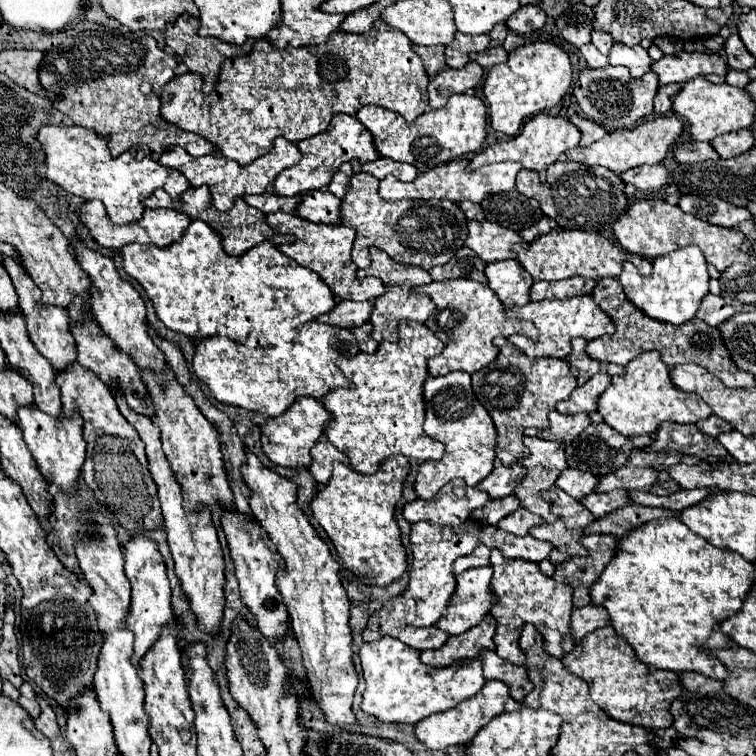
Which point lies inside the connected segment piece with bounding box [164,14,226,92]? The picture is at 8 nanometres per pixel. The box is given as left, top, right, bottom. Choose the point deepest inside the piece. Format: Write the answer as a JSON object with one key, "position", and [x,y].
{"position":[202,55]}

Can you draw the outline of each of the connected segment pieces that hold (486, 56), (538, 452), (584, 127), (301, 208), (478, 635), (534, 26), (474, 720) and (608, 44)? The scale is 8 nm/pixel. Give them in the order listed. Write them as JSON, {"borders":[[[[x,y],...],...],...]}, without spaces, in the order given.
{"borders":[[[[498,46],[498,48],[488,48],[486,52],[480,52],[480,54],[472,52],[472,54],[468,54],[468,56],[470,56],[470,60],[478,62],[484,70],[488,70],[488,68],[494,66],[494,64],[502,64],[502,62],[508,60],[508,54],[506,54],[506,50],[504,50],[502,46]]],[[[524,436],[524,446],[528,448],[528,456],[518,460],[518,464],[522,464],[526,468],[526,476],[520,480],[520,484],[514,488],[514,496],[520,500],[520,506],[526,508],[532,514],[538,514],[544,522],[554,522],[556,516],[550,514],[550,504],[540,496],[542,490],[548,490],[554,486],[556,478],[560,476],[560,472],[566,468],[566,456],[564,456],[564,448],[558,442],[548,442],[548,440],[540,440],[540,438],[530,438]]],[[[572,116],[570,122],[572,122],[572,124],[580,130],[580,134],[582,134],[580,146],[588,146],[588,144],[604,138],[604,132],[606,132],[606,130],[604,130],[602,126],[598,126],[596,122],[592,122],[592,120],[586,120],[586,118],[580,118],[580,116]]],[[[312,190],[302,196],[296,206],[296,214],[308,222],[316,224],[338,224],[340,220],[340,200],[328,190]]],[[[484,616],[476,626],[472,626],[464,634],[450,636],[442,648],[420,652],[420,662],[434,668],[452,666],[458,662],[470,662],[480,654],[480,650],[492,648],[494,630],[496,622],[492,622],[492,616]]],[[[520,6],[508,20],[506,26],[516,34],[528,34],[536,32],[544,26],[546,14],[540,10],[540,6]]],[[[486,680],[484,688],[476,696],[460,702],[460,706],[454,706],[452,710],[446,710],[444,714],[434,714],[432,718],[424,718],[424,722],[416,724],[414,734],[418,742],[422,742],[430,750],[444,750],[448,746],[468,744],[480,728],[484,728],[494,716],[504,712],[504,704],[508,698],[510,698],[510,690],[508,686],[504,686],[504,682]]],[[[592,32],[590,38],[592,38],[590,42],[592,42],[602,54],[608,54],[608,50],[612,48],[612,42],[614,42],[612,36],[610,36],[610,34],[604,34],[604,32]]]]}

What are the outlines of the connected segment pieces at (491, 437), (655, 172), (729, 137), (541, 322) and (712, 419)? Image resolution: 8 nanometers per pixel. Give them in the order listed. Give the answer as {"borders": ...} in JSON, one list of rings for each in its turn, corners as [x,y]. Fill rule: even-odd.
{"borders":[[[[454,370],[438,378],[428,376],[422,384],[422,396],[426,406],[424,432],[444,444],[444,456],[438,462],[422,462],[416,472],[414,492],[422,500],[436,496],[436,492],[454,478],[464,480],[468,486],[476,486],[476,482],[484,480],[484,474],[492,470],[492,460],[496,458],[496,430],[492,426],[490,414],[470,390],[470,374],[462,370]]],[[[662,164],[636,166],[632,170],[618,174],[618,176],[622,182],[632,184],[638,190],[660,190],[668,182],[668,170]]],[[[738,130],[738,132],[716,136],[710,144],[722,158],[734,158],[746,152],[754,144],[754,136],[750,130]]],[[[576,296],[576,298],[566,298],[566,300],[540,300],[540,302],[528,302],[520,308],[510,308],[506,310],[508,318],[520,318],[520,320],[532,320],[534,326],[538,328],[538,342],[532,342],[524,336],[510,336],[508,342],[518,348],[522,354],[526,354],[532,360],[538,358],[566,358],[570,350],[570,340],[572,338],[584,338],[584,340],[594,340],[604,334],[614,334],[614,324],[604,314],[596,302],[592,302],[590,296]]],[[[708,416],[706,420],[696,422],[696,428],[698,428],[702,434],[708,434],[708,436],[712,436],[712,438],[716,438],[716,436],[722,434],[722,432],[732,430],[732,428],[728,426],[728,422],[724,422],[722,418],[716,418],[716,416]]]]}

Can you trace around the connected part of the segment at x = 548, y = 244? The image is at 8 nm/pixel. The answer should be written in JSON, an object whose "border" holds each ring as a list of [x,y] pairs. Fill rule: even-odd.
{"border":[[[550,230],[544,236],[534,238],[526,248],[518,250],[516,260],[534,280],[562,280],[572,276],[584,278],[618,278],[622,262],[632,262],[642,276],[652,272],[652,262],[638,254],[626,252],[620,244],[606,240],[600,234],[588,234],[584,230]]]}

